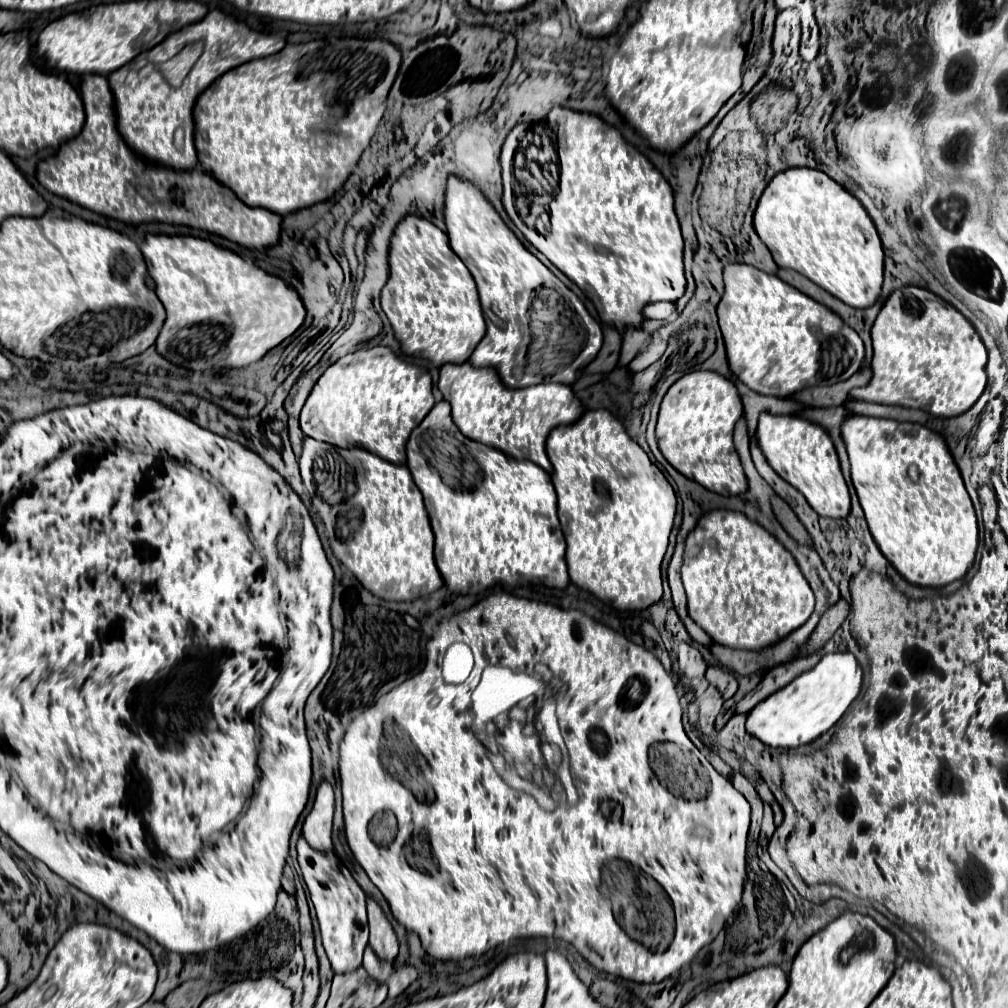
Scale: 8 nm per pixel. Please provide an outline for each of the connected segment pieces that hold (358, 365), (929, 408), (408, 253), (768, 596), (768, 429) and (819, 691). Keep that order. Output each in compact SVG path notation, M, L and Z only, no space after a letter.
M375 346L343 356L313 386L303 412L305 436L339 448L365 448L393 464L405 464L405 444L413 428L433 408L431 376L425 368L403 362L389 348Z
M905 286L895 290L871 326L871 340L873 376L867 386L851 390L851 398L899 404L951 418L967 412L985 390L985 344L959 310L925 288Z
M407 216L407 220L399 224L395 236L391 238L389 280L381 290L381 308L393 326L401 350L405 354L425 358L435 366L443 366L447 362L467 362L475 346L485 336L485 318L481 312L473 276L459 260L459 256L455 256L455 252L449 248L447 234L435 228L435 224L431 224L429 220L419 220L419 216Z
M713 510L699 520L697 528L691 532L691 536L687 536L681 576L687 592L689 616L711 636L713 642L729 648L769 648L771 644L777 644L793 630L803 626L815 606L813 592L805 576L801 574L795 558L777 542L775 536L771 536L763 526L751 522L741 512Z
M763 412L759 416L757 440L775 472L795 486L811 504L819 516L847 518L851 510L851 498L845 478L839 468L839 458L829 434L815 422L797 416L773 416Z
M851 652L827 654L819 664L793 682L789 682L779 692L771 694L767 700L759 702L747 718L747 730L757 736L763 744L775 748L797 748L809 744L827 732L845 714L851 702L859 696L863 684L863 670Z

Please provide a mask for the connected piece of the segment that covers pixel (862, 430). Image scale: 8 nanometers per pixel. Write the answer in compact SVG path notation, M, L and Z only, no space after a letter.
M849 414L841 434L869 530L883 556L911 584L941 588L967 574L977 550L977 518L945 440L913 422Z

